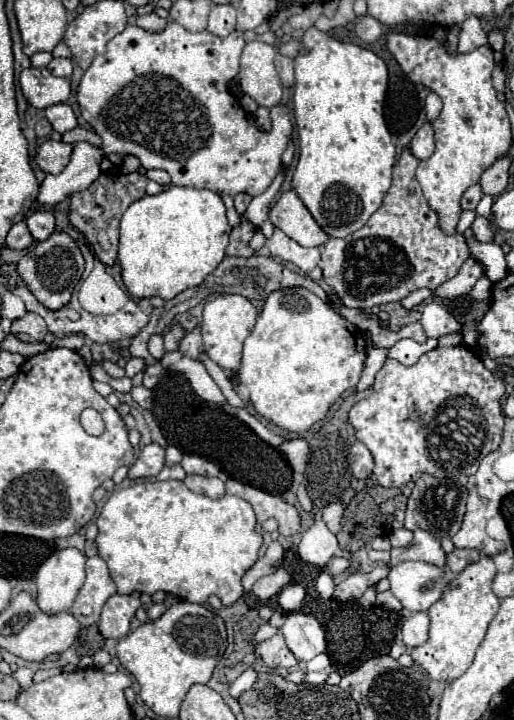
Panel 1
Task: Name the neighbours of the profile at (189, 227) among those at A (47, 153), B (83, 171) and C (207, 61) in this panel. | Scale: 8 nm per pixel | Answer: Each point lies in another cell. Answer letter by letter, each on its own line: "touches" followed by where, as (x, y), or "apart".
A: apart
B: apart
C: touches (195, 187)

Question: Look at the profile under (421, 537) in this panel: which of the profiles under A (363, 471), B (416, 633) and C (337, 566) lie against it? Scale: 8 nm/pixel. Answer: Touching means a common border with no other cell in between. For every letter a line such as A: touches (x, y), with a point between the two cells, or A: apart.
A: apart
B: apart
C: apart

